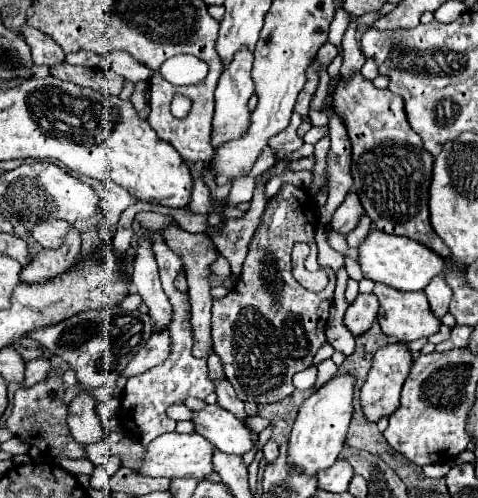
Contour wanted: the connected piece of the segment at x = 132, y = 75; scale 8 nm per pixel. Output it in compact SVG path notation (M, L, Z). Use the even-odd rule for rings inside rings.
M117 52L107 54L105 56L105 66L109 70L113 70L115 74L121 74L125 80L129 80L133 84L137 84L137 82L149 82L149 78L153 74L153 70L149 70L143 64L135 62L129 54L117 54Z

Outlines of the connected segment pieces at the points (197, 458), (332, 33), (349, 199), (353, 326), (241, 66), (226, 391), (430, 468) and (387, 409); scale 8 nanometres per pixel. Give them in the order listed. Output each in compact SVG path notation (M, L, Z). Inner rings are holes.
M167 432L167 434L155 438L147 446L145 464L139 470L139 474L145 474L145 476L165 476L165 478L197 478L197 480L205 480L207 476L211 476L215 472L213 466L211 466L213 452L215 452L215 448L201 434Z
M337 6L337 8L335 8L335 18L333 18L329 30L329 40L331 40L335 46L341 44L341 38L343 38L345 30L347 30L347 22L349 22L349 20L351 20L351 16L349 16L341 6Z
M349 192L341 204L341 208L335 210L335 216L331 220L331 226L341 232L341 234L347 234L349 230L353 230L359 222L359 218L363 216L363 208L361 208L361 202L357 198L355 192Z
M373 292L359 294L345 312L345 326L353 332L353 336L359 336L371 328L373 320L377 318L377 310L379 310L379 302Z
M239 50L239 54L235 54L235 58L225 66L219 82L217 82L217 90L215 90L215 120L213 120L213 146L217 148L223 142L229 142L233 138L239 138L241 134L245 134L247 126L249 126L249 114L257 104L257 96L253 80L251 80L251 66L253 66L253 54L249 50Z
M227 376L215 380L215 392L217 392L217 404L219 404L221 408L229 410L231 414L235 414L237 418L241 418L241 420L245 422L247 414L245 414L243 402L237 398L235 388L231 386L231 382L227 382Z
M441 462L441 464L430 464L422 467L423 474L430 478L442 478L445 477L451 467L447 462Z
M391 342L375 352L371 370L361 388L361 404L363 404L363 412L365 412L367 420L377 422L381 416L389 416L395 412L395 408L399 406L399 392L411 370L411 364L413 364L413 356L411 356L407 344L403 344L403 342Z

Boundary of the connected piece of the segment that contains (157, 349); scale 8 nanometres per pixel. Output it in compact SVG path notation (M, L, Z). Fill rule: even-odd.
M167 330L167 334L155 332L155 334L147 340L145 348L139 350L139 352L135 354L135 358L127 364L127 368L123 370L123 374L125 374L125 376L137 376L137 374L141 374L141 372L157 366L159 362L165 362L167 354L171 352L171 342L169 342L169 340L171 340L171 338L169 338L169 330Z

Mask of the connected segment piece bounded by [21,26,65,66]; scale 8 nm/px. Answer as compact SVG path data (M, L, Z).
M23 26L21 34L23 34L25 42L31 46L31 54L33 54L35 64L57 66L65 60L63 48L59 48L59 44L55 44L55 40L51 36L47 36L31 26Z

